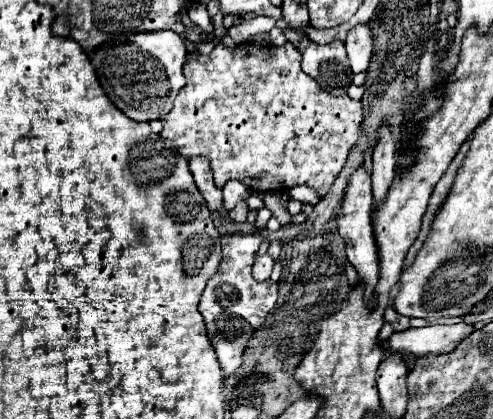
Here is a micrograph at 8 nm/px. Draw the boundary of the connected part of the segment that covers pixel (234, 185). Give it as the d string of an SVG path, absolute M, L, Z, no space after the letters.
M228 180L228 182L224 184L224 188L222 188L222 194L224 194L224 210L232 210L238 202L246 200L246 198L252 194L252 190L246 188L246 186L244 186L242 182L238 182L238 180Z

